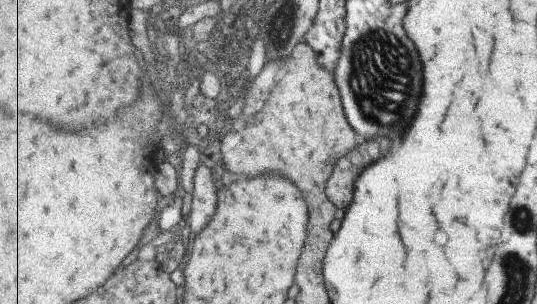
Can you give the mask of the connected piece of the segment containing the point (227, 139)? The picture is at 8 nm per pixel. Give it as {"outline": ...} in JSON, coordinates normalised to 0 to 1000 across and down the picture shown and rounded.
{"outline":[[[564,135],[538,188],[492,211],[462,286],[451,368],[415,454],[419,549],[460,576],[486,576],[493,563],[531,569],[557,609],[579,688],[579,780],[572,780],[557,885],[598,905],[605,832],[624,780],[616,727],[628,694],[605,641],[605,602],[635,510],[665,484],[665,438],[639,365],[626,247],[594,207],[587,161]]]}

